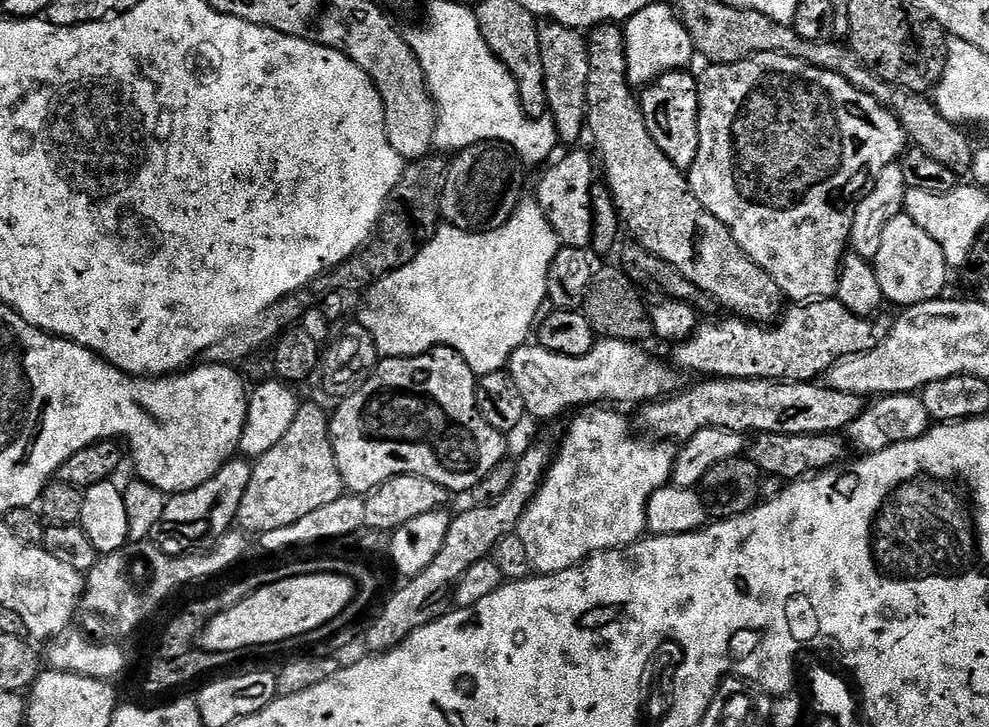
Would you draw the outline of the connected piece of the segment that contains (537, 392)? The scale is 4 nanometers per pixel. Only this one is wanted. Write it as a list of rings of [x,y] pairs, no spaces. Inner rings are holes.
[[[601,339],[584,356],[563,356],[540,347],[539,343],[529,342],[519,348],[508,361],[507,371],[514,378],[518,390],[522,390],[524,407],[529,417],[537,416],[540,420],[552,420],[571,408],[596,406],[599,400],[613,400],[616,404],[636,404],[643,406],[653,400],[665,399],[681,391],[681,373],[675,367],[655,360],[648,352],[643,352],[641,345],[627,340]]]

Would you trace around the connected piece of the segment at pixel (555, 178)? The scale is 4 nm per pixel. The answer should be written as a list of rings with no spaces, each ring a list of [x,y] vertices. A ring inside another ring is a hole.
[[[572,150],[569,156],[564,156],[544,177],[540,180],[540,189],[537,190],[536,196],[540,199],[540,209],[539,211],[548,219],[548,224],[556,232],[556,236],[560,239],[561,245],[565,248],[588,248],[592,243],[592,228],[594,225],[594,211],[592,209],[592,200],[594,197],[594,187],[592,188],[592,156],[588,152],[576,152],[580,150]]]

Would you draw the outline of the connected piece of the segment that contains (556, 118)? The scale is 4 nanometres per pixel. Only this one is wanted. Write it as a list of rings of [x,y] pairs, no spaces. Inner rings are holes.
[[[545,19],[538,27],[538,46],[542,54],[542,85],[544,96],[548,99],[548,108],[552,111],[552,120],[556,123],[556,132],[560,140],[568,146],[576,146],[580,135],[585,135],[588,119],[588,83],[590,82],[590,54],[585,33],[578,28],[559,24],[557,20]]]

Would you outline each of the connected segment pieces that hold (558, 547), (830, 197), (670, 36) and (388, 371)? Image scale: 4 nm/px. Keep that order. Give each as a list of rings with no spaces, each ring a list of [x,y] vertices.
[[[584,410],[568,428],[560,448],[555,453],[552,467],[537,490],[536,496],[522,514],[518,537],[528,560],[540,574],[564,572],[580,564],[596,552],[608,552],[612,548],[626,548],[645,535],[646,506],[648,500],[659,488],[665,487],[672,479],[676,465],[677,445],[661,442],[656,438],[643,440],[632,433],[628,420],[616,412]]]
[[[780,52],[758,54],[737,64],[712,64],[705,70],[704,77],[702,75],[699,77],[698,83],[700,85],[700,117],[698,118],[700,141],[698,154],[694,158],[692,167],[686,172],[688,185],[694,190],[698,202],[702,202],[702,206],[710,210],[710,214],[714,214],[718,222],[728,227],[740,249],[755,264],[762,266],[762,270],[766,270],[766,274],[770,274],[774,282],[778,282],[780,291],[789,301],[811,302],[835,297],[836,288],[840,284],[840,265],[850,248],[856,206],[872,189],[882,170],[901,159],[906,148],[904,127],[896,121],[896,116],[891,110],[885,108],[870,94],[846,82],[841,75],[783,56]]]
[[[654,2],[646,6],[646,10],[638,10],[638,14],[631,16],[623,25],[623,29],[626,70],[628,71],[628,82],[633,89],[643,89],[667,72],[687,69],[692,56],[694,57],[690,34],[671,3]]]
[[[452,348],[449,352],[436,351],[436,356],[432,356],[432,360],[419,360],[417,356],[381,359],[376,366],[375,374],[358,391],[343,397],[337,403],[340,405],[337,406],[336,413],[333,411],[330,416],[332,445],[334,446],[334,458],[338,462],[338,470],[342,474],[342,482],[349,493],[371,494],[381,484],[385,484],[385,482],[395,476],[421,476],[422,478],[430,478],[430,482],[438,482],[438,486],[447,488],[449,493],[464,492],[464,494],[468,494],[480,482],[486,479],[500,463],[506,460],[506,454],[504,454],[505,433],[494,430],[494,426],[489,424],[480,424],[482,414],[480,413],[479,416],[476,416],[479,410],[472,412],[472,393],[476,391],[477,380],[468,380],[470,366],[461,356],[452,356],[454,351]]]

